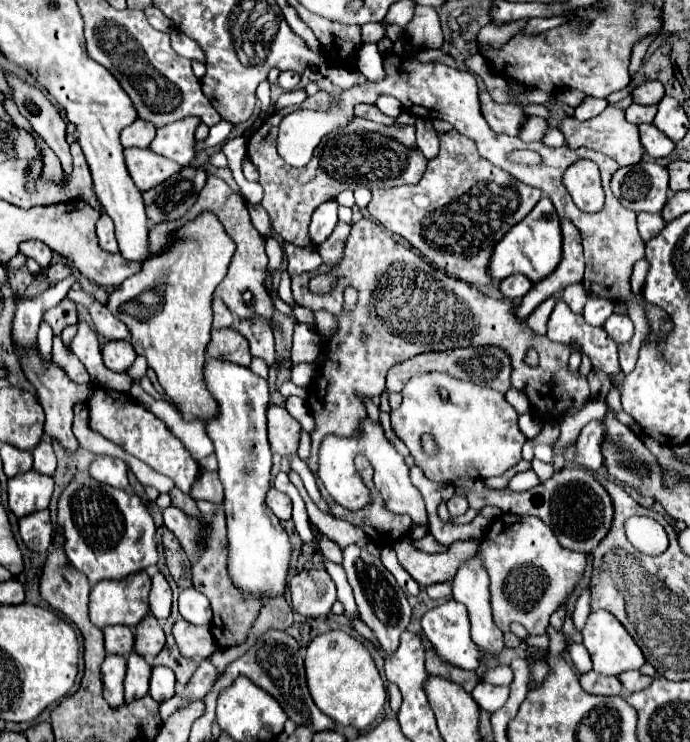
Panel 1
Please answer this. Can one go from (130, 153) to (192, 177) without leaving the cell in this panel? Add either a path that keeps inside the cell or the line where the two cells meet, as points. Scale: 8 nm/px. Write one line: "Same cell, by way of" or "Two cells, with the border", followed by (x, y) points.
Two cells, with the border (142, 193), (151, 190), (154, 186), (159, 186), (162, 182), (168, 181), (168, 178), (171, 178), (173, 175), (179, 174), (181, 167)

